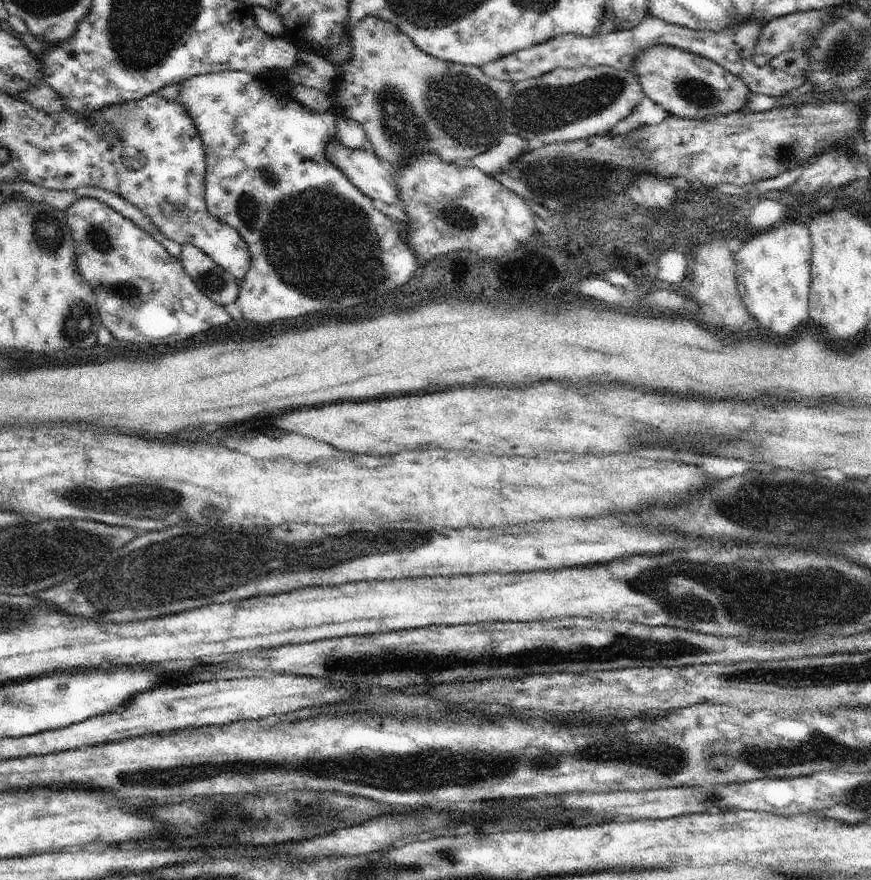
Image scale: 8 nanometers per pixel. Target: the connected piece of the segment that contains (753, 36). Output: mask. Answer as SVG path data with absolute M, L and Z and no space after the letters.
M647 14L634 28L624 31L606 31L589 37L575 34L561 34L515 53L510 53L500 60L481 66L481 69L493 79L504 81L514 86L526 79L537 79L547 72L556 69L577 69L580 67L598 68L609 66L619 71L631 69L633 58L638 51L654 45L668 45L689 50L700 56L709 58L723 66L734 76L740 77L751 92L766 94L778 98L782 94L792 92L804 83L800 76L808 66L808 56L801 50L786 51L775 56L766 66L759 67L753 56L762 29L768 24L764 19L748 19L737 25L726 27L721 31L694 30L675 25L661 18Z

